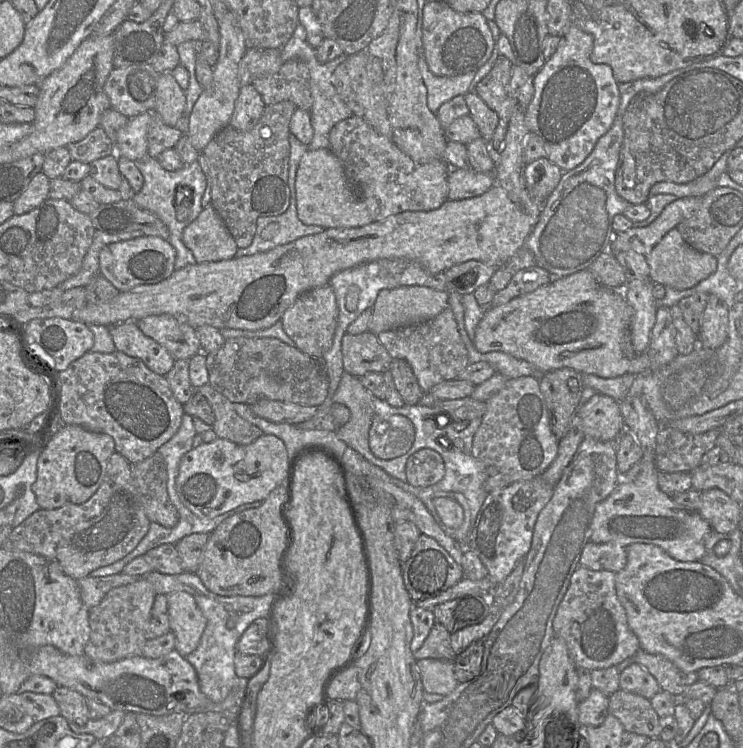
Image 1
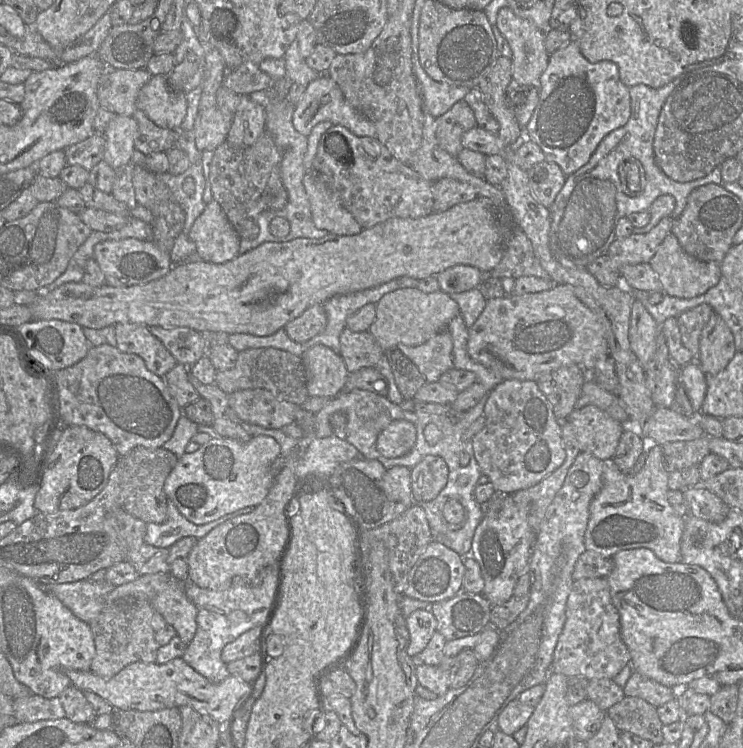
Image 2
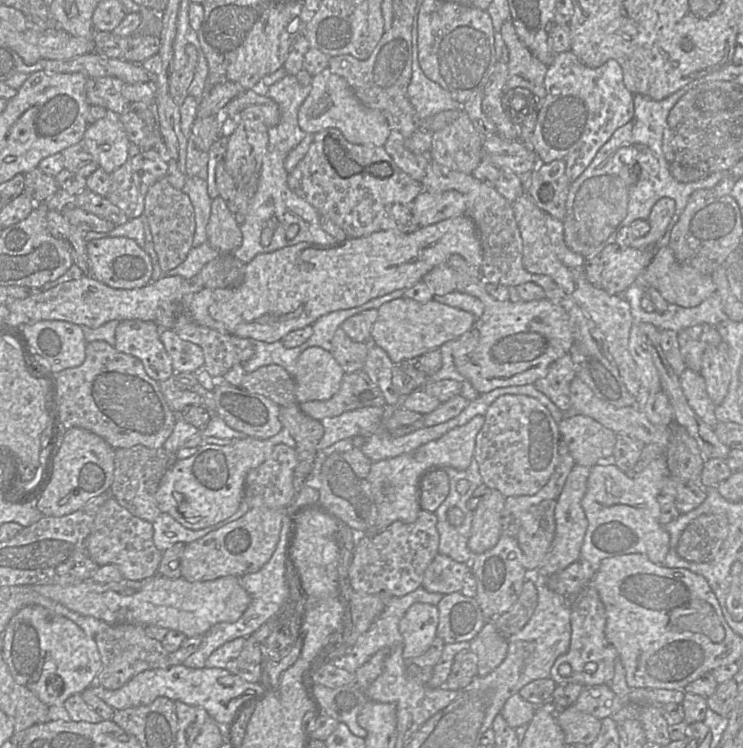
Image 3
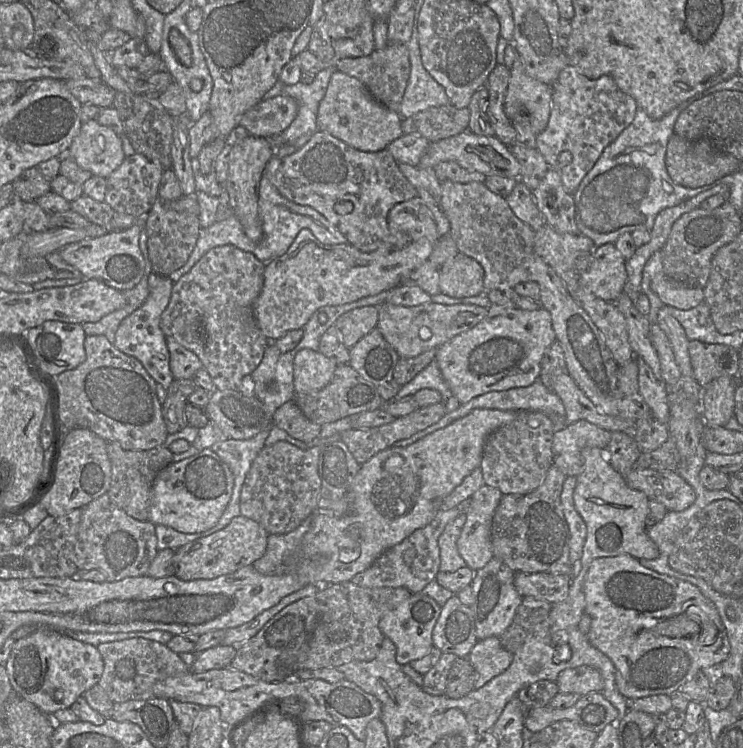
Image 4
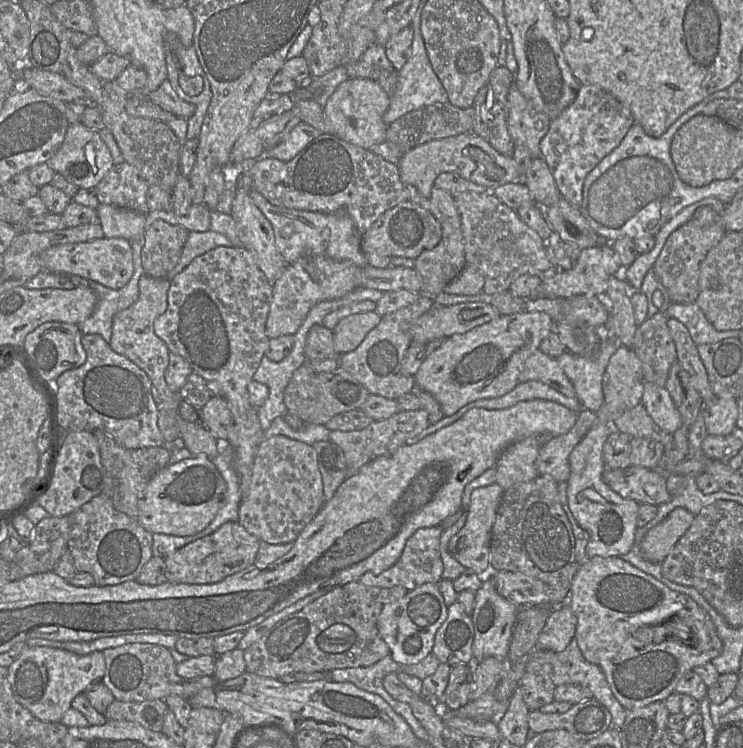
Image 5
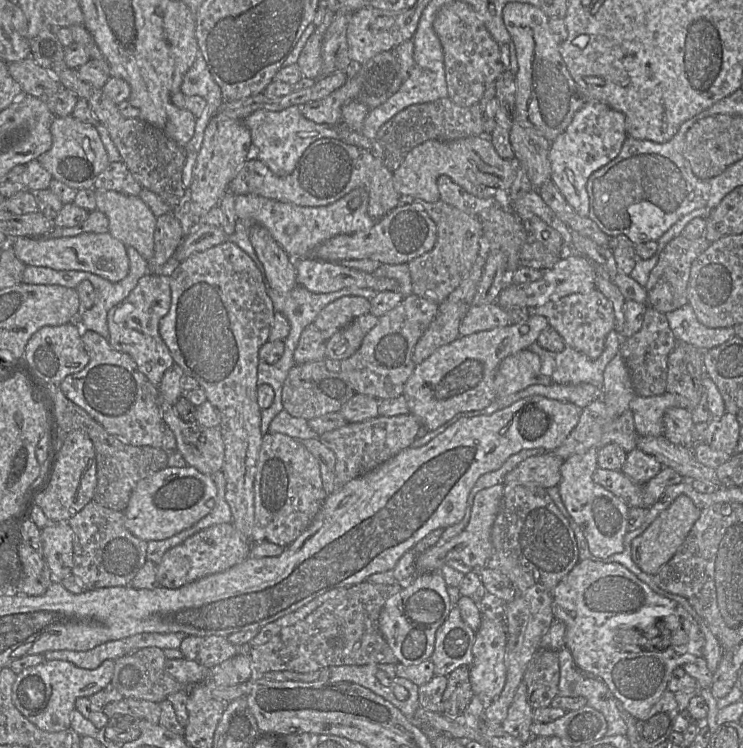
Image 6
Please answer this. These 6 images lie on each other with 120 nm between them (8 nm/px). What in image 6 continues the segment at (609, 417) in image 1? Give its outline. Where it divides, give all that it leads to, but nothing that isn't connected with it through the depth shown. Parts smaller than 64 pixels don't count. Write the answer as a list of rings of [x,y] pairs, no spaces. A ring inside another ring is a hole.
[[[544,452],[527,458],[512,469],[504,479],[504,485],[510,483],[534,484],[546,489],[557,486],[561,481],[561,466],[564,460],[552,452]]]

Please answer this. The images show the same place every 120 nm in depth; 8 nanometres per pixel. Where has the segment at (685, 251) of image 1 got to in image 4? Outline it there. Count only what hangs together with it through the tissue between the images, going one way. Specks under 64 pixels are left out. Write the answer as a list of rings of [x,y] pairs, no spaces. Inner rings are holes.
[[[664,273],[655,275],[651,289],[666,306],[688,310],[704,302],[704,290],[682,285],[668,278]]]

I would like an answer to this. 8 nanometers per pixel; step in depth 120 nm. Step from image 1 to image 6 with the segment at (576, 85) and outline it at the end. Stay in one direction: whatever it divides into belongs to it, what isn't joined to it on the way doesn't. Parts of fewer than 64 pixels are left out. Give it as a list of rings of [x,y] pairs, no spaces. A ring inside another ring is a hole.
[[[590,100],[584,102],[567,128],[551,142],[548,154],[551,181],[581,217],[588,217],[589,213],[588,178],[618,156],[627,137],[625,115],[602,102]]]

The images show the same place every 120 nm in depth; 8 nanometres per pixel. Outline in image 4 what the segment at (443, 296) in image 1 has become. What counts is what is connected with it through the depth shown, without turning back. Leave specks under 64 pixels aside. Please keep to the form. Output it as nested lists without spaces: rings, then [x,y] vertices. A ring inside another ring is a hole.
[[[430,301],[416,306],[400,306],[384,302],[378,307],[376,328],[399,358],[410,358],[431,348],[438,348],[454,336],[474,327],[487,312],[488,308],[474,304],[445,305]]]

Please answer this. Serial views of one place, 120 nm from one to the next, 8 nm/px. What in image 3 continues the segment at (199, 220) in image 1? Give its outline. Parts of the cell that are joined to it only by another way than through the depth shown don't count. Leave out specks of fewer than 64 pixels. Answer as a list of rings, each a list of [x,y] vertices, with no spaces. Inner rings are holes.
[[[220,196],[212,200],[206,233],[207,242],[220,254],[233,254],[242,243],[240,225]]]

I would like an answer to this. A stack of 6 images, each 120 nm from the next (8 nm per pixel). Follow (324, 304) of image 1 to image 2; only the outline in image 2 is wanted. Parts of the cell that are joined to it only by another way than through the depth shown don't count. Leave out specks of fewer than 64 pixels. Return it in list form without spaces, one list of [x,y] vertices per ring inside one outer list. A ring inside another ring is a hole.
[[[315,304],[288,322],[283,330],[292,341],[304,343],[321,333],[326,325],[327,316],[323,305]]]

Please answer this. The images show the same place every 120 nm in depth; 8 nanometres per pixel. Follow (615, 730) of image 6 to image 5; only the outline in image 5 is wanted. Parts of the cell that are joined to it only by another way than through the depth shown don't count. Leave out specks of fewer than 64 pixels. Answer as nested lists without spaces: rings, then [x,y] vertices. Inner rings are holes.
[[[575,638],[561,652],[533,650],[530,657],[541,658],[551,664],[555,686],[574,684],[588,688],[592,697],[609,710],[612,727],[623,725],[628,711],[614,696],[602,669],[583,657]]]

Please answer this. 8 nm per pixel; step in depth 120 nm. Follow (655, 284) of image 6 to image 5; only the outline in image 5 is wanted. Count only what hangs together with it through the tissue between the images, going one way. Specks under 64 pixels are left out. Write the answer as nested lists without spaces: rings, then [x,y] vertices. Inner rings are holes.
[[[716,213],[714,222],[706,227],[698,227],[690,220],[668,236],[652,269],[667,290],[671,303],[695,302],[699,295],[700,265],[707,253],[720,242],[725,234],[722,217]]]

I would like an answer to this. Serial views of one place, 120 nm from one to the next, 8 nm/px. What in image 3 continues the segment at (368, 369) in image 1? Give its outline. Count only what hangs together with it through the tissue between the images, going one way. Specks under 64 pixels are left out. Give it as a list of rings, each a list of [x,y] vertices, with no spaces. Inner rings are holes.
[[[340,326],[332,338],[330,352],[345,374],[360,371],[363,369],[367,358],[368,341],[353,341]]]

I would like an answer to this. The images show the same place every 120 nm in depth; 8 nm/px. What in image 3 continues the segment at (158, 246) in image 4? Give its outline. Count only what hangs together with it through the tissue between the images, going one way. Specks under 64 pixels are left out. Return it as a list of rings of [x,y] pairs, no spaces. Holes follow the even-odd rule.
[[[165,177],[154,183],[145,196],[143,215],[150,227],[158,263],[163,272],[176,268],[192,248],[195,233],[194,209],[187,194],[174,188]]]

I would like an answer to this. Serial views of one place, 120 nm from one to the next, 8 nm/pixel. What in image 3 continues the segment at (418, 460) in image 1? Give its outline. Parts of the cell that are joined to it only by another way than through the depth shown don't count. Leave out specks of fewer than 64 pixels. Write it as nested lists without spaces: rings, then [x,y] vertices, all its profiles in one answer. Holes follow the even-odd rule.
[[[433,468],[420,480],[419,502],[423,510],[435,512],[449,493],[449,477],[445,469]]]

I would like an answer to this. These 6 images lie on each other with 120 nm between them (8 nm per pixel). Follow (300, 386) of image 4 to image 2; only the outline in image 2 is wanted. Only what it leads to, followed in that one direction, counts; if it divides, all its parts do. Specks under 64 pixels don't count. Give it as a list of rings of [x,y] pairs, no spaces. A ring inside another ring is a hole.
[[[315,345],[301,358],[309,397],[334,398],[343,391],[349,373],[340,354],[326,346]]]

